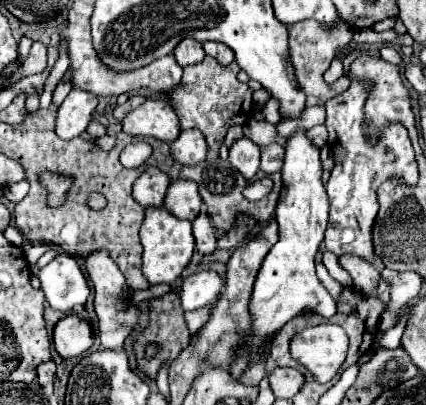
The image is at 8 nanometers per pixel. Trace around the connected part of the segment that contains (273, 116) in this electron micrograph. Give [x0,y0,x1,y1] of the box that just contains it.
[262,97,282,124]

